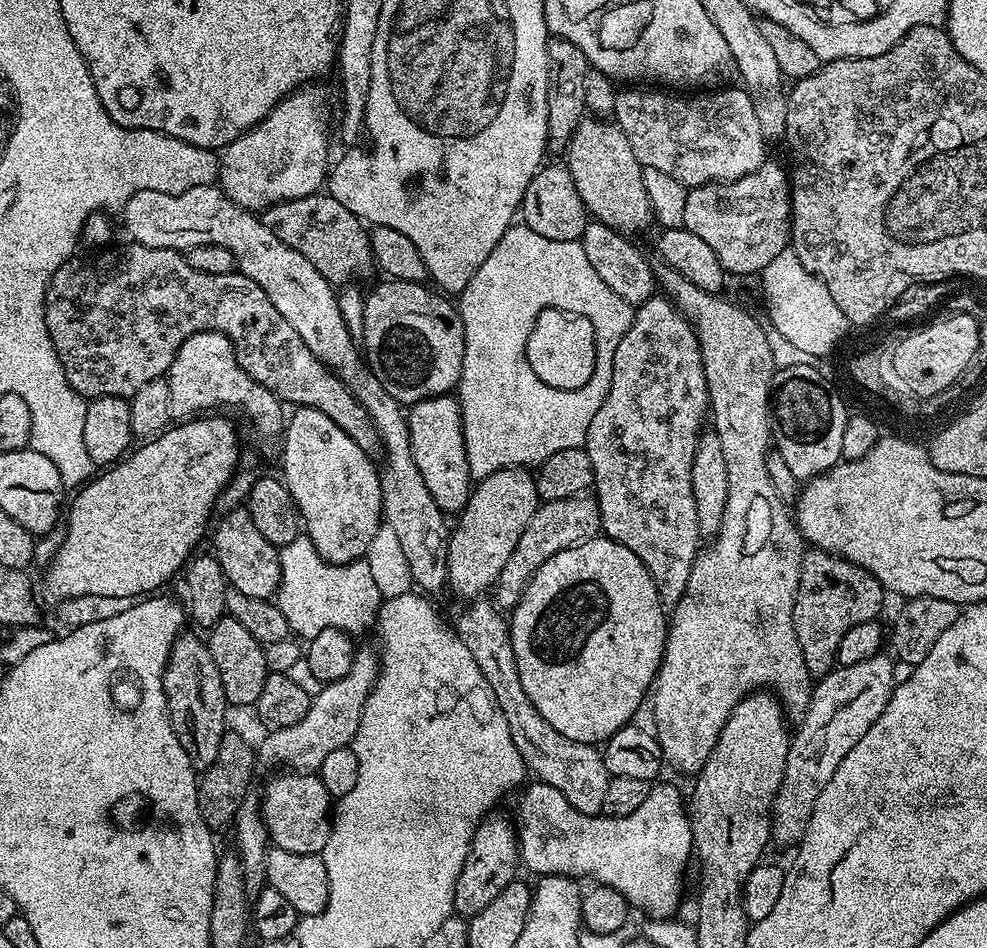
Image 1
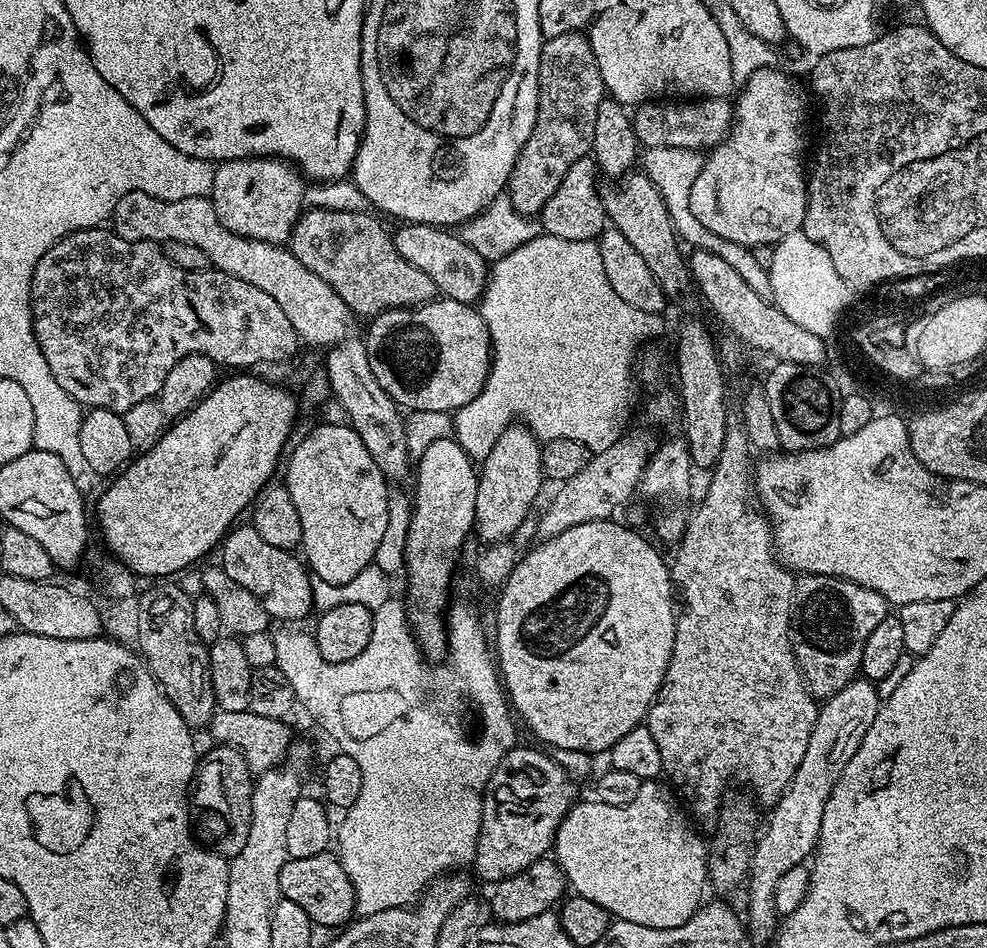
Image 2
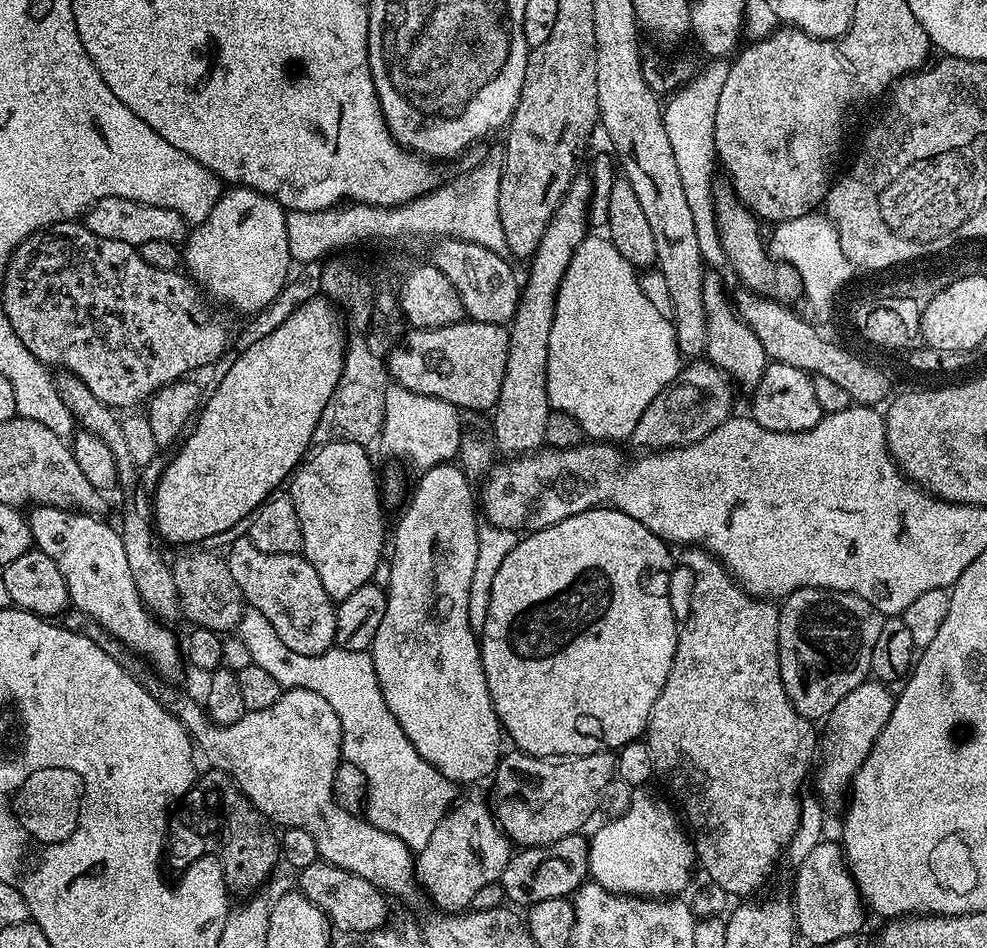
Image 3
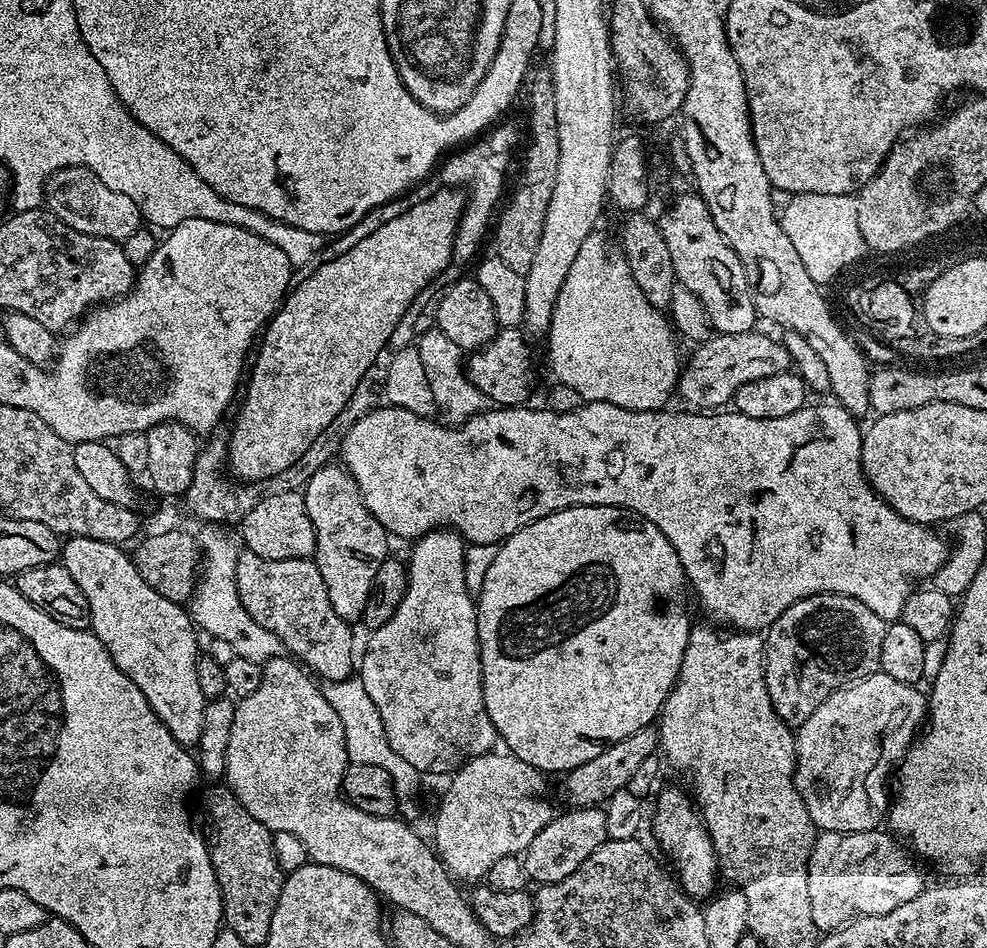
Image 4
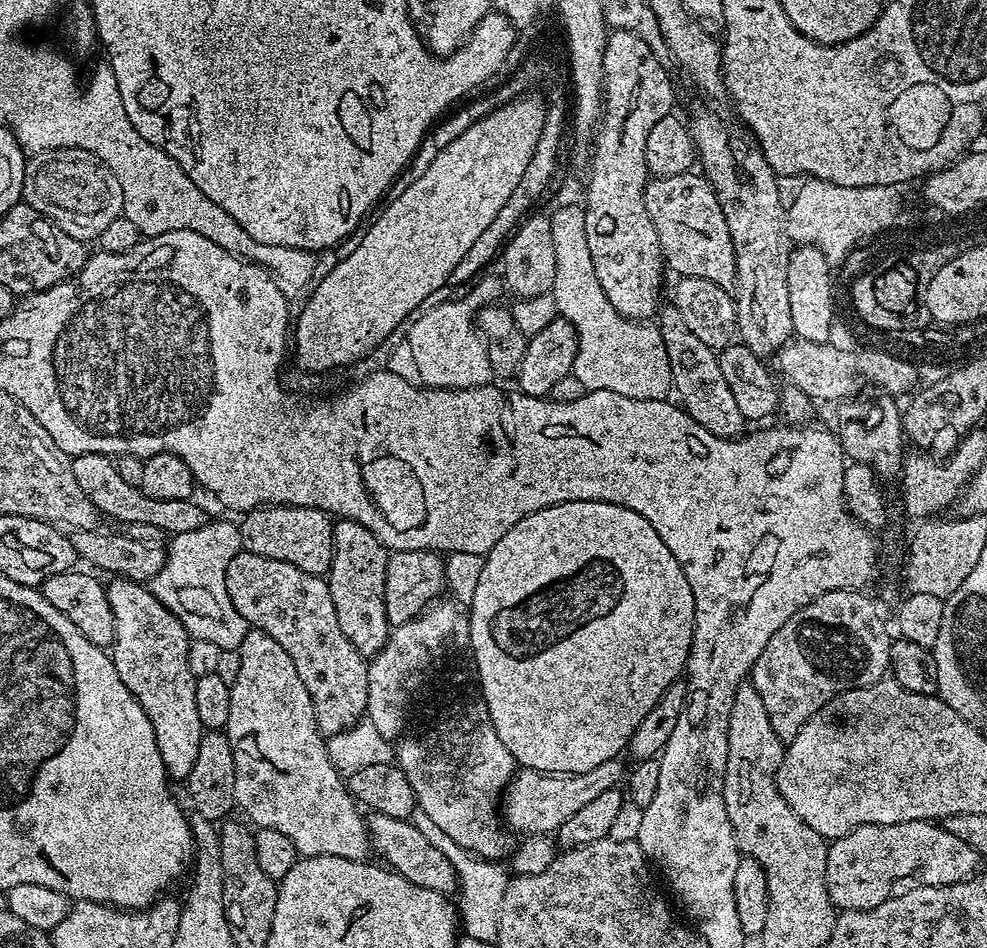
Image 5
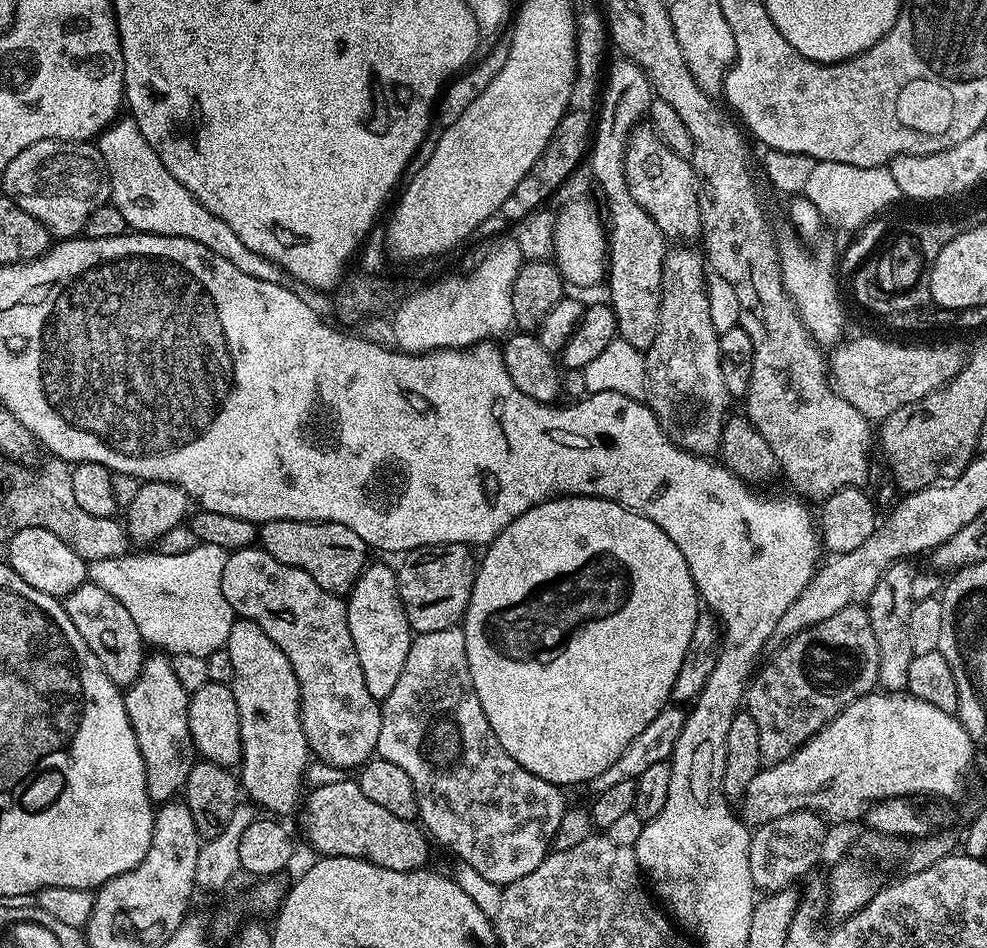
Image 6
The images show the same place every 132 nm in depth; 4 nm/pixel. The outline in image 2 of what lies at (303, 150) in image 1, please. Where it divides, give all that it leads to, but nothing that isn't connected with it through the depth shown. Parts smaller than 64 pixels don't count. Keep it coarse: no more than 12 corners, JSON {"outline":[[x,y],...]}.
{"outline":[[287,160],[216,168],[218,222],[287,245],[306,180]]}

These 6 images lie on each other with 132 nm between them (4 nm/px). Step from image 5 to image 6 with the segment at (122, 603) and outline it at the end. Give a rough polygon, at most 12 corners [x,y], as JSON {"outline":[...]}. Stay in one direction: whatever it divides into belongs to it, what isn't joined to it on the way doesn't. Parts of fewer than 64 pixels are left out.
{"outline":[[149,655],[123,693],[153,805],[198,763],[189,693]]}

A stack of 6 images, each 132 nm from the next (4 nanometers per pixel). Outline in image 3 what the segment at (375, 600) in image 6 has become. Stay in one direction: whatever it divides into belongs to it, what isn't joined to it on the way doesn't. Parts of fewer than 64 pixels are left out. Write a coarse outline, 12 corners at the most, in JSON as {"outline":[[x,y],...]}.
{"outline":[[322,445],[290,480],[302,555],[333,602],[386,552],[365,445]]}

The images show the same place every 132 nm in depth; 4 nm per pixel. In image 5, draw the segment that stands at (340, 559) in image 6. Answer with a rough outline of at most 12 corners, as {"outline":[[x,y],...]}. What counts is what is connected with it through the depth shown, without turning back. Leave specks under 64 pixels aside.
{"outline":[[269,504],[243,513],[243,551],[327,577],[329,513]]}

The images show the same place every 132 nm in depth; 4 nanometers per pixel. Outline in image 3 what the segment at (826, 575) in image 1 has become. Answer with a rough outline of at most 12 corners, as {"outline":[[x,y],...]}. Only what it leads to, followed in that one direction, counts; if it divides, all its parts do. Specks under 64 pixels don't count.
{"outline":[[854,593],[779,605],[782,686],[823,721],[869,679],[885,617]]}

